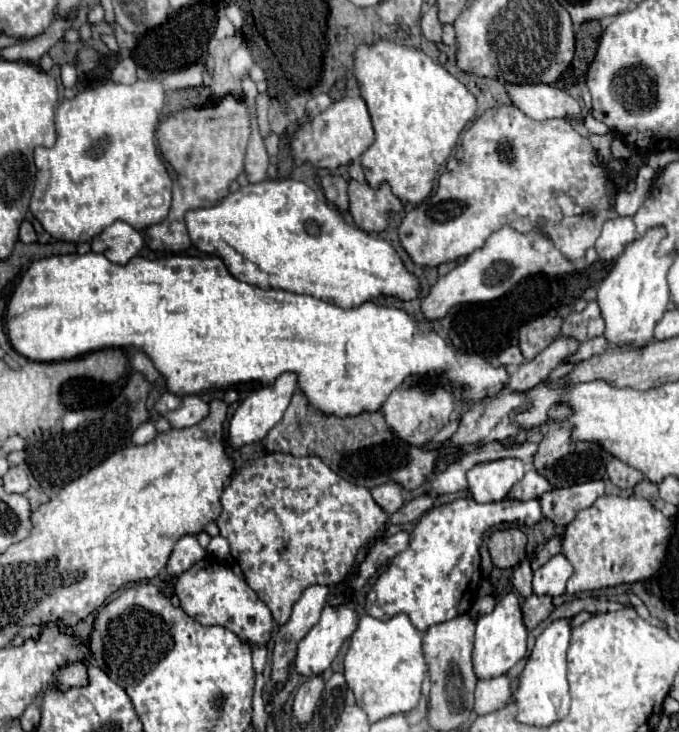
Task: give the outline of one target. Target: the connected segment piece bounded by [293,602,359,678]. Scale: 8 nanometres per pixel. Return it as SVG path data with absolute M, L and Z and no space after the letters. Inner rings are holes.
M349 602L349 604L343 604L339 608L333 608L333 606L327 606L321 614L321 620L307 632L307 636L297 644L297 652L295 652L295 660L293 660L293 668L299 676L309 676L309 670L311 674L321 674L325 670L329 670L331 662L337 658L343 642L347 638L351 638L351 634L355 632L357 628L357 614L355 614L355 604Z

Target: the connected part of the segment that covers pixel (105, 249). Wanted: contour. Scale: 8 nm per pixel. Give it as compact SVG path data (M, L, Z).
M117 220L91 240L91 248L115 264L127 264L143 248L143 238L133 226Z

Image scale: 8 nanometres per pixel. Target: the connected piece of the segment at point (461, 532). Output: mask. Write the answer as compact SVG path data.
M459 498L455 502L431 508L411 532L409 548L389 562L389 566L367 592L367 614L377 620L389 620L395 614L407 614L415 628L425 632L433 624L447 622L457 614L469 612L477 600L475 596L481 580L479 544L485 532L501 522L531 526L539 520L541 506L537 500L479 504L471 498Z

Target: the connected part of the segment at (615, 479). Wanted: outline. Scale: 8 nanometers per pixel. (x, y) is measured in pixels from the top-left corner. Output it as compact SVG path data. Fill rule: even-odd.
M615 458L607 464L607 474L609 474L609 480L611 480L615 486L619 486L621 490L633 488L637 482L643 480L643 474L641 474L639 470L631 468L631 466L623 464L621 460L615 460Z

